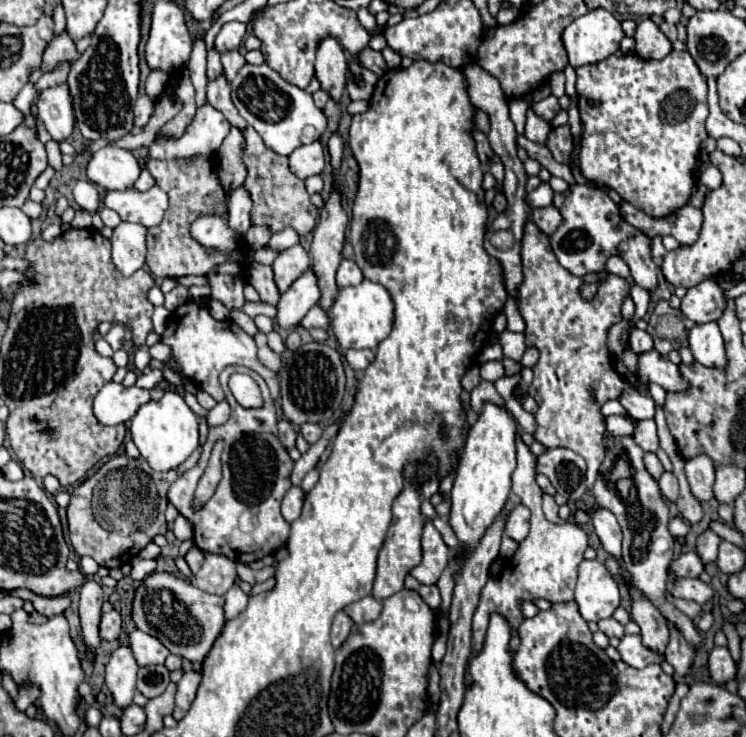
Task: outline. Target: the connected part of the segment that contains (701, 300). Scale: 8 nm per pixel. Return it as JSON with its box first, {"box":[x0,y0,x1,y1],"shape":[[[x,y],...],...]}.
{"box":[680,278,726,324],"shape":[[[706,278],[700,284],[692,286],[686,292],[686,296],[682,298],[682,306],[680,306],[684,316],[690,318],[696,324],[716,322],[722,316],[724,308],[726,308],[724,292],[710,278]]]}

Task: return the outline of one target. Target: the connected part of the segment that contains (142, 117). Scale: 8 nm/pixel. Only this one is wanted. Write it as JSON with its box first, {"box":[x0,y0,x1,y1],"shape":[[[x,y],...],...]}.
{"box":[134,94,156,126],"shape":[[[142,94],[134,106],[134,124],[136,126],[146,126],[150,116],[154,114],[154,108],[156,108],[156,100]]]}

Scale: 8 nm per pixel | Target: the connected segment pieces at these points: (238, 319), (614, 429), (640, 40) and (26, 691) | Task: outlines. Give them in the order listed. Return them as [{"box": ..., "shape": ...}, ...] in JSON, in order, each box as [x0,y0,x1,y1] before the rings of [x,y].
[{"box":[230,308,254,332],"shape":[[[232,308],[232,310],[230,310],[230,318],[232,318],[240,328],[244,328],[246,332],[254,332],[252,318],[248,318],[240,308]]]},{"box":[606,416,634,438],"shape":[[[610,416],[606,420],[606,426],[608,426],[606,434],[614,436],[614,438],[618,438],[618,436],[632,436],[634,434],[634,424],[628,418],[624,418],[624,416]]]},{"box":[634,18,672,60],"shape":[[[650,18],[638,24],[634,40],[636,40],[636,54],[642,58],[660,60],[672,52],[670,40],[660,32],[660,28]]]},{"box":[16,686,40,712],"shape":[[[20,686],[18,688],[18,700],[16,700],[16,708],[20,710],[20,712],[24,712],[38,696],[40,696],[40,690],[36,688],[36,686],[28,686],[28,688],[24,688],[24,686]]]}]

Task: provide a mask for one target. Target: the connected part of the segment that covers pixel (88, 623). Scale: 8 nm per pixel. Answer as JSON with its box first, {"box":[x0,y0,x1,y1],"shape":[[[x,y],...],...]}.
{"box":[80,580,104,656],"shape":[[[86,580],[80,588],[80,622],[84,632],[84,644],[88,648],[88,654],[94,656],[94,648],[100,642],[98,636],[98,624],[100,624],[100,608],[104,602],[104,590],[102,584],[96,580]]]}

